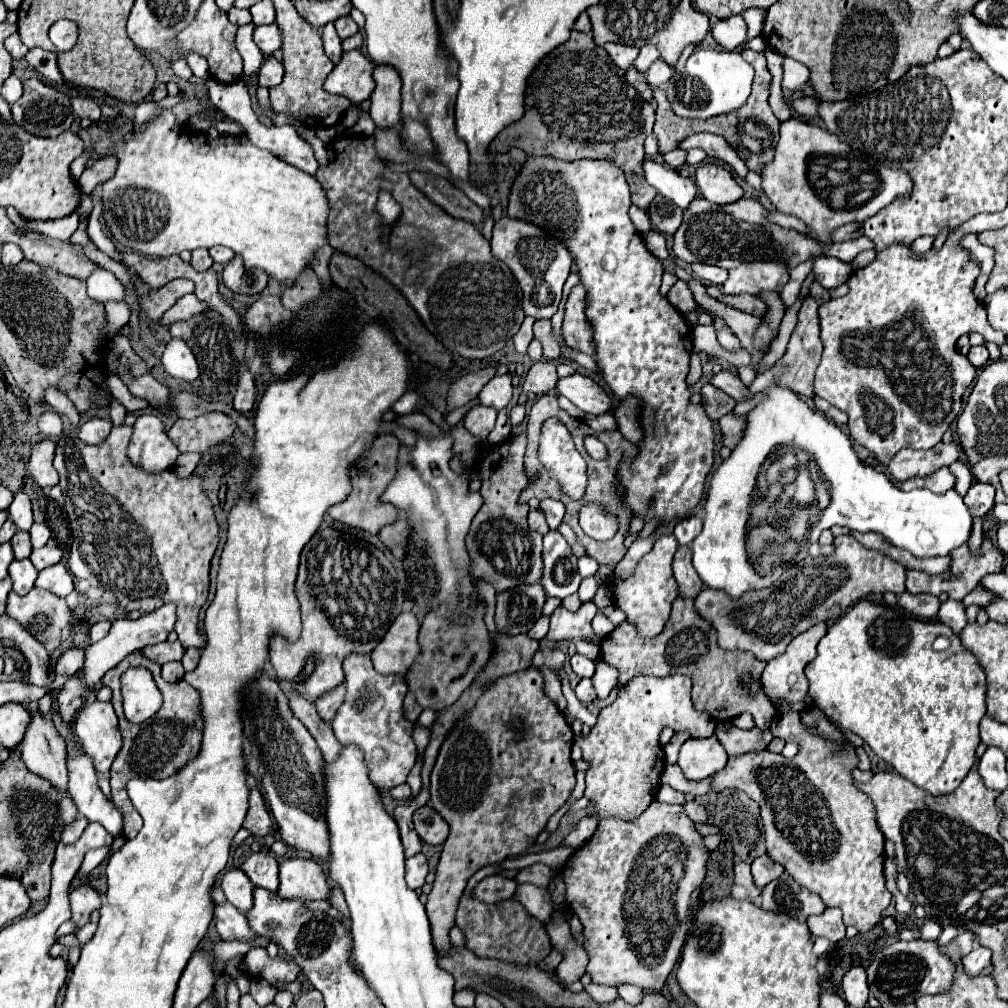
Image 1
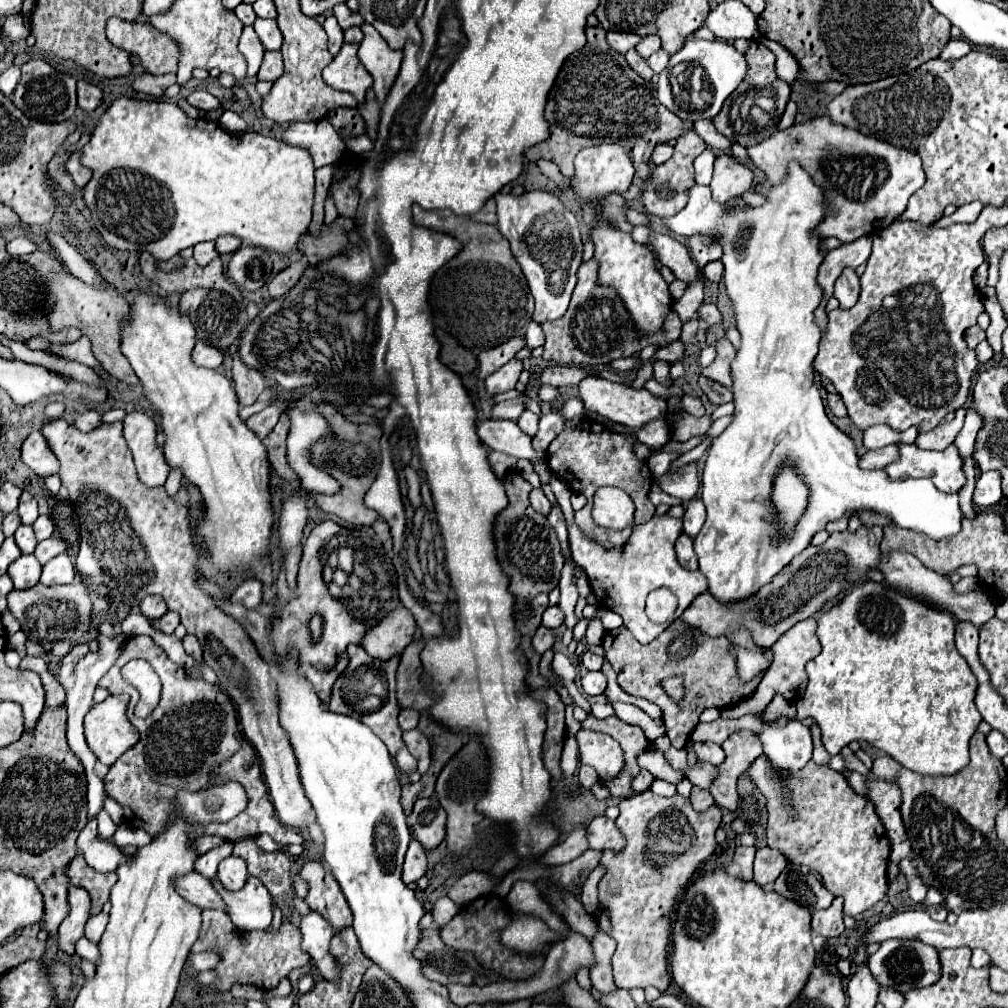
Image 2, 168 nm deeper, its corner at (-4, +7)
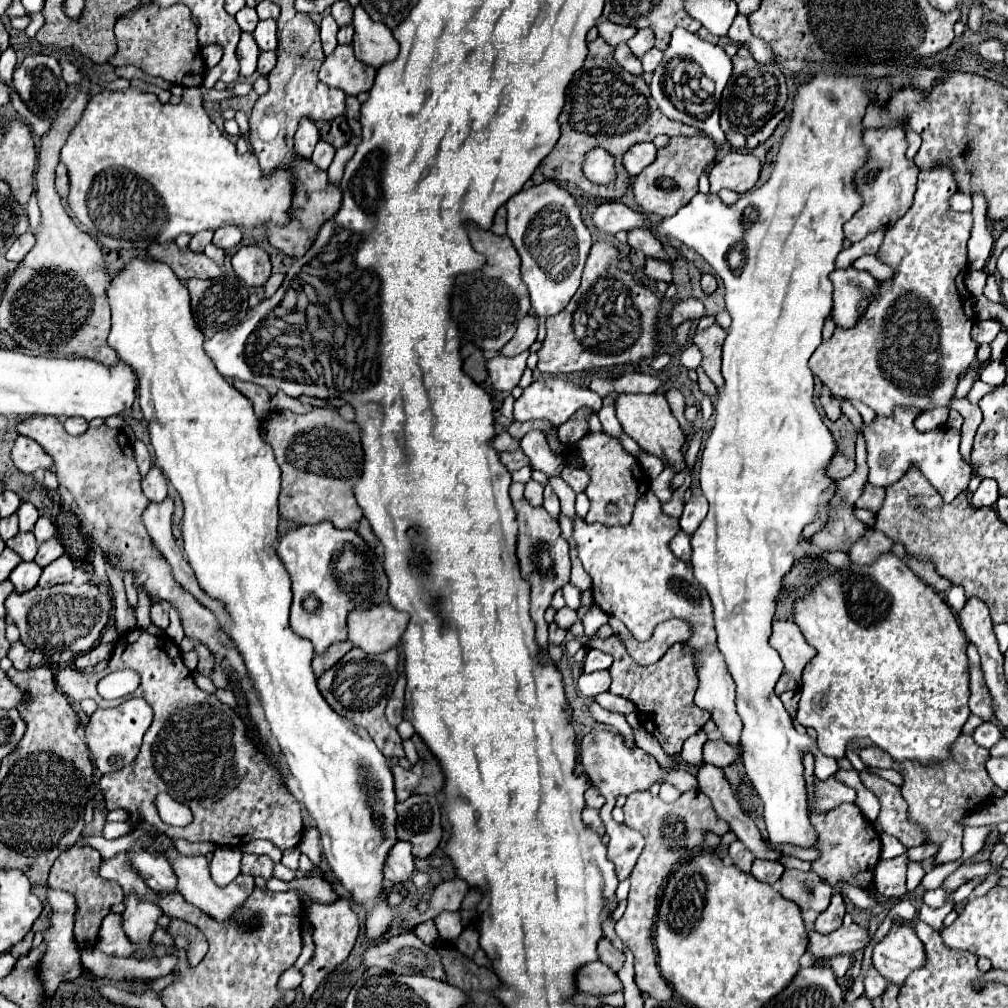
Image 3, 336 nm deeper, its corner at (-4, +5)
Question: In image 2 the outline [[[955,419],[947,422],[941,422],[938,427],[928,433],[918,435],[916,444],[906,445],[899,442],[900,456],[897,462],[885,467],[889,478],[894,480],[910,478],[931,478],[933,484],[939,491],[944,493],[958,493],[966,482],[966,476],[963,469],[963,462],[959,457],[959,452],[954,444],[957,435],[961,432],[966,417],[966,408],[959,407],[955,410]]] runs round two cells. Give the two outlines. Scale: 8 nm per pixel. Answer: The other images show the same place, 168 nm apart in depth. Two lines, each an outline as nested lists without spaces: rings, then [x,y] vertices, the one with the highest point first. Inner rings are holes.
[[[959,407],[955,410],[955,419],[947,422],[941,422],[938,427],[928,433],[918,435],[917,444],[924,450],[941,451],[954,444],[957,435],[961,432],[966,417],[966,408]]]
[[[899,442],[900,456],[897,462],[885,467],[889,478],[931,478],[939,491],[958,493],[966,482],[963,462],[955,444],[941,451],[924,450],[918,444]]]

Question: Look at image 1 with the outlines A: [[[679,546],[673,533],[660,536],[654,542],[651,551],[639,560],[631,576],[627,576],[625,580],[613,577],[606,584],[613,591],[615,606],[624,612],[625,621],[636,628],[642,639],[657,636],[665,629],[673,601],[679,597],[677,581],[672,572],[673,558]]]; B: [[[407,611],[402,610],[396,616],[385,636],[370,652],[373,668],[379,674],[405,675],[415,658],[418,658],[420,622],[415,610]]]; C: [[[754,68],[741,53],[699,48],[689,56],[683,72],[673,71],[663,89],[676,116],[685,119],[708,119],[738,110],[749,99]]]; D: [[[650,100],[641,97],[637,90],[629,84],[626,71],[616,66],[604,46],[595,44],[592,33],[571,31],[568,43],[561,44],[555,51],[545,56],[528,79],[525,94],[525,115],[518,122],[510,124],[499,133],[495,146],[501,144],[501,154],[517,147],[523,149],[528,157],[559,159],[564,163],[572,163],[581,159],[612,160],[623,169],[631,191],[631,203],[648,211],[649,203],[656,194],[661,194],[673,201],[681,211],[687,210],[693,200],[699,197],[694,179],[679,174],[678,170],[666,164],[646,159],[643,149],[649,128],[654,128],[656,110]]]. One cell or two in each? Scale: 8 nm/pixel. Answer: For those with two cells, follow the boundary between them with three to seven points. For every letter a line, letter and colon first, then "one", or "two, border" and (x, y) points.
A: one
B: one
C: one
D: two, border (646, 159), (642, 164), (644, 177), (658, 193)

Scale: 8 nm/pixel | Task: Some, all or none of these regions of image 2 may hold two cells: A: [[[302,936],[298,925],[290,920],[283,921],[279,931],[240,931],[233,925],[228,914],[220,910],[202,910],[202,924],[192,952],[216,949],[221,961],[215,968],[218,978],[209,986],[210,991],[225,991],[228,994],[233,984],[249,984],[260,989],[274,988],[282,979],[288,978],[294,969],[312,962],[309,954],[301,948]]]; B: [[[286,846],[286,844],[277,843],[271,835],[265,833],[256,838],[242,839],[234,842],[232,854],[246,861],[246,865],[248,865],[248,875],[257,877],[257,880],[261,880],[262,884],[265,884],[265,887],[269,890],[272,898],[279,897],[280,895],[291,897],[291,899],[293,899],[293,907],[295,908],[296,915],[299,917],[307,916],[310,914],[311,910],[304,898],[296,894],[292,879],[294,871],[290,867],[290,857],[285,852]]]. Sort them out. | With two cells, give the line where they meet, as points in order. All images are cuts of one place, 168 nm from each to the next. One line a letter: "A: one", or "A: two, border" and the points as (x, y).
A: one
B: two, border (255, 838), (255, 843), (262, 850), (284, 851)

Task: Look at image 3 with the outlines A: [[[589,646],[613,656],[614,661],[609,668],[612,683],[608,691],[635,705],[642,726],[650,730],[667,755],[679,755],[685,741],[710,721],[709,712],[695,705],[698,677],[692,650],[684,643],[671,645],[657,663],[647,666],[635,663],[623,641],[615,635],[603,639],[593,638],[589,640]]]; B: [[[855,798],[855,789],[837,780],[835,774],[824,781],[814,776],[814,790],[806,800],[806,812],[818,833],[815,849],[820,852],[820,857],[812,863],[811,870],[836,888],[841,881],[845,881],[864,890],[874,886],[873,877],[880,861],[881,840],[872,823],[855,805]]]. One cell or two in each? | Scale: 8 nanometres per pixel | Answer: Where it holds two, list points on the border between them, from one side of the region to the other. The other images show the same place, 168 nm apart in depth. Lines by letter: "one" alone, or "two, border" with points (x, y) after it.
A: one
B: two, border (854, 802), (842, 802), (830, 810), (814, 813), (810, 816)

